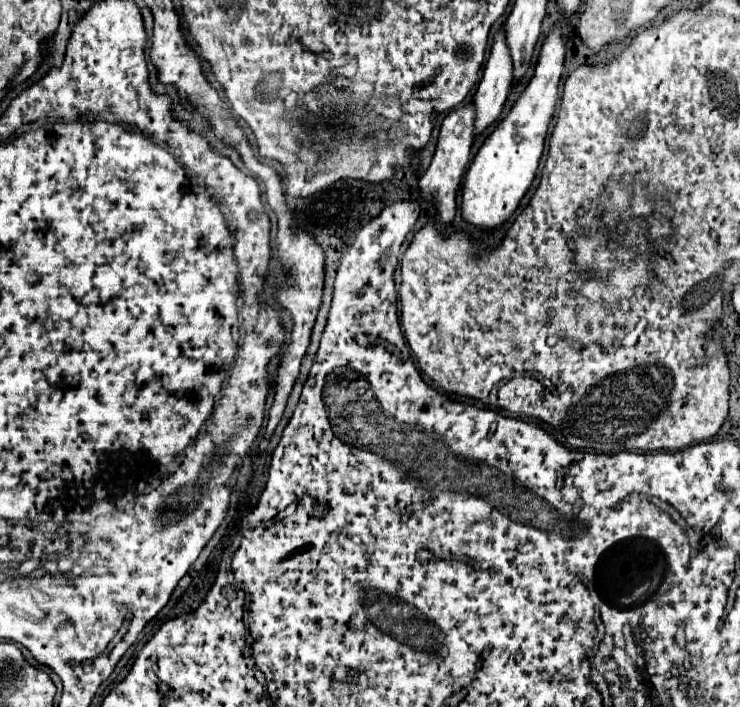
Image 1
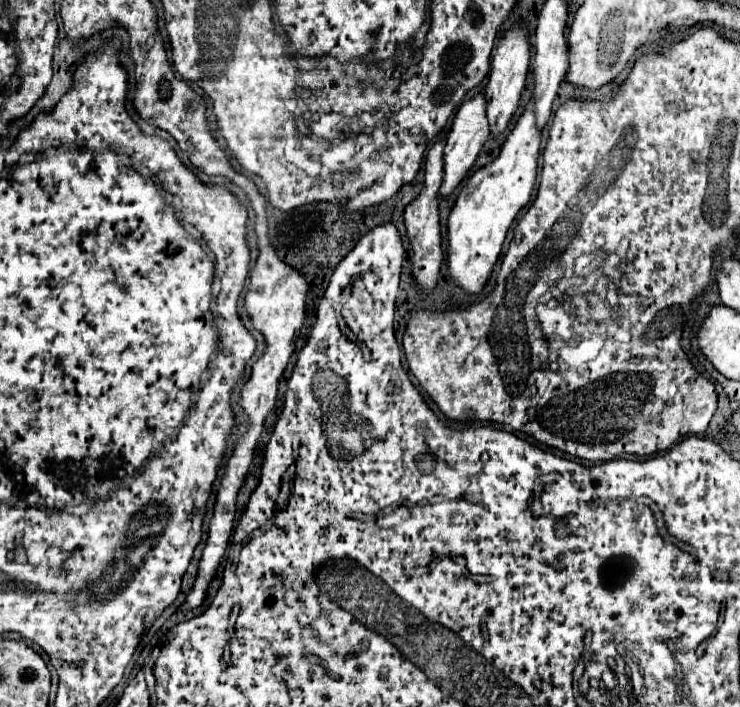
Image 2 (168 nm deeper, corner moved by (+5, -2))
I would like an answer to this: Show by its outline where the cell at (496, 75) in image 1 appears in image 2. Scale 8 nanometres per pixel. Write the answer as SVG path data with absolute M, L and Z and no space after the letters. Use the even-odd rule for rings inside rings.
M479 92L473 98L469 98L467 102L463 102L453 118L453 126L447 138L447 146L443 152L443 160L445 160L445 178L443 178L443 186L441 186L441 196L447 196L453 192L453 188L465 178L465 174L469 172L469 168L475 164L477 154L481 150L481 146L485 144L485 140L489 138L489 122L485 116L485 94Z

